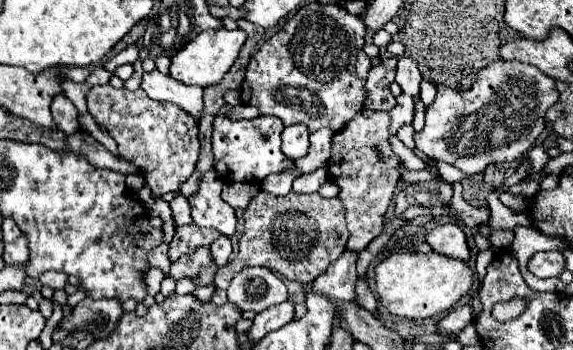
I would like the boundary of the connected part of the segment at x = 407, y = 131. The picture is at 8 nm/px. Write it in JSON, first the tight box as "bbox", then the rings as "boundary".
{"bbox":[397,123,416,150],"boundary":[[[412,123],[405,124],[399,129],[397,137],[399,137],[399,139],[404,139],[403,143],[405,144],[405,146],[413,150],[414,148],[416,148],[415,142],[413,140],[414,133],[415,131]]]}

